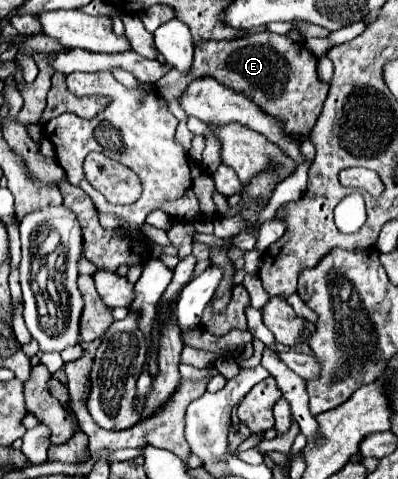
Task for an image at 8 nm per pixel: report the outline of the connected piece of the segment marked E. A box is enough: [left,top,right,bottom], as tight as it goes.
[156,32,328,136]

